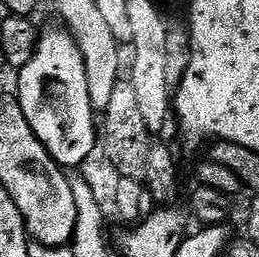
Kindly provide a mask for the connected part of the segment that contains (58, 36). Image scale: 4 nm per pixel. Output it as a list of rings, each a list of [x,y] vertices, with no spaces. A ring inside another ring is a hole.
[[[64,27],[49,29],[37,38],[37,50],[31,63],[21,70],[17,93],[31,131],[41,140],[45,149],[62,167],[80,167],[91,149],[99,143],[99,125],[93,116],[95,110],[89,94],[87,67],[75,39]]]

